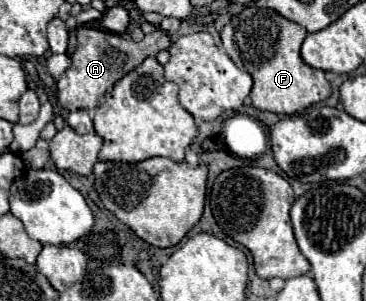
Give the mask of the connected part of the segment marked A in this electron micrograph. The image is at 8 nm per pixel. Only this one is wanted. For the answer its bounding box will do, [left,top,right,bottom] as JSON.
[57,27,171,109]

